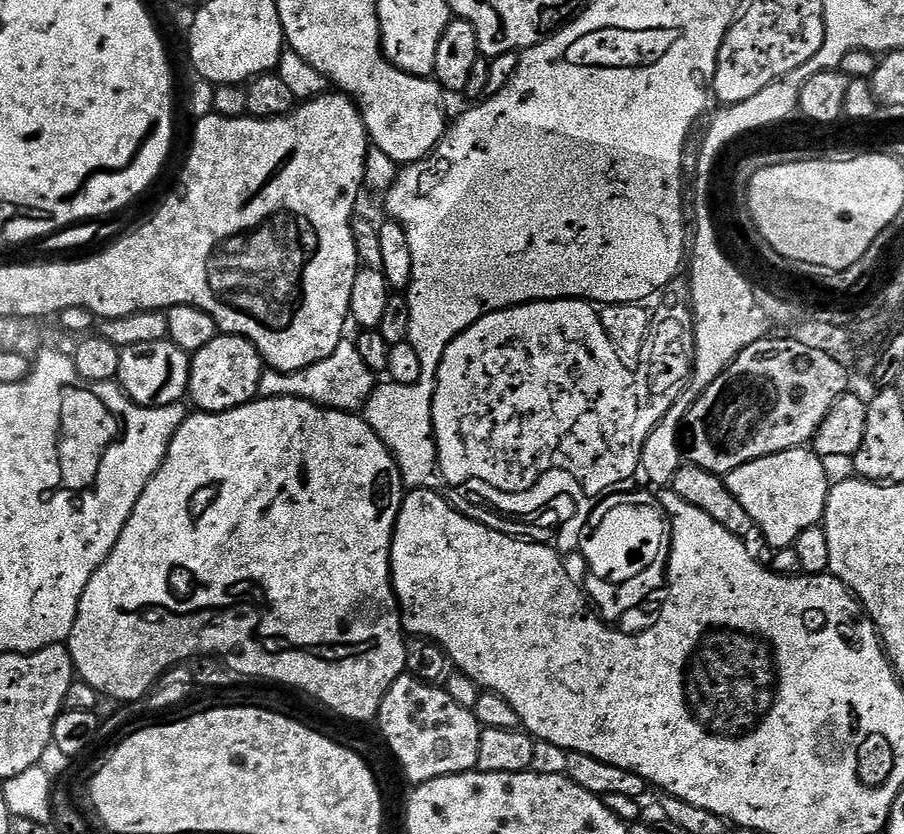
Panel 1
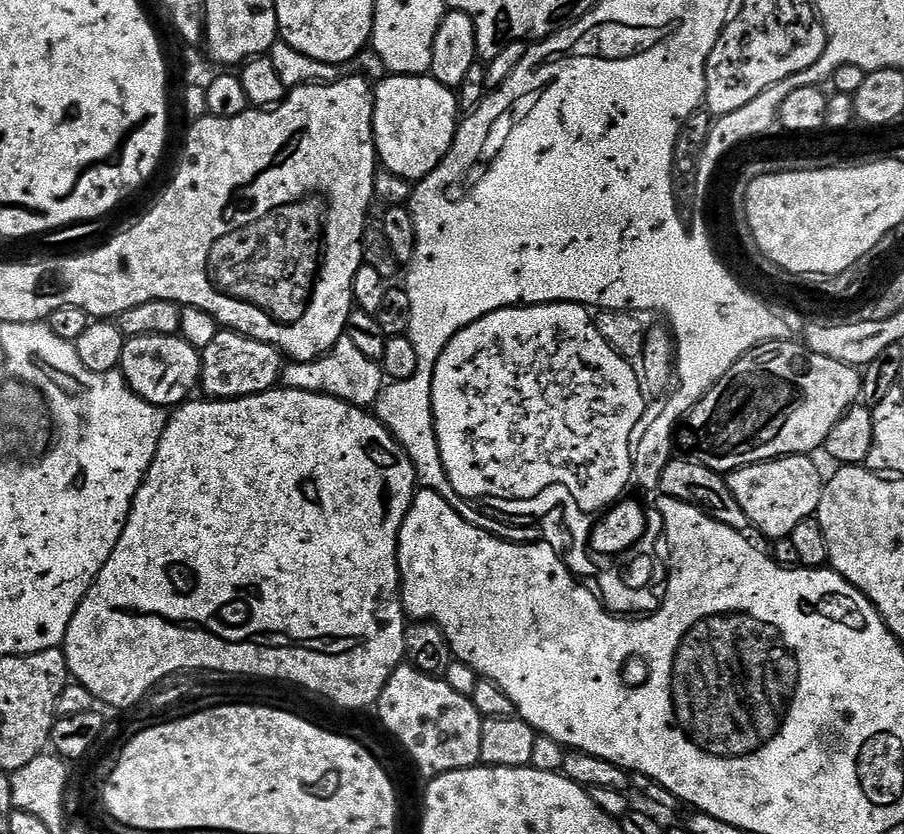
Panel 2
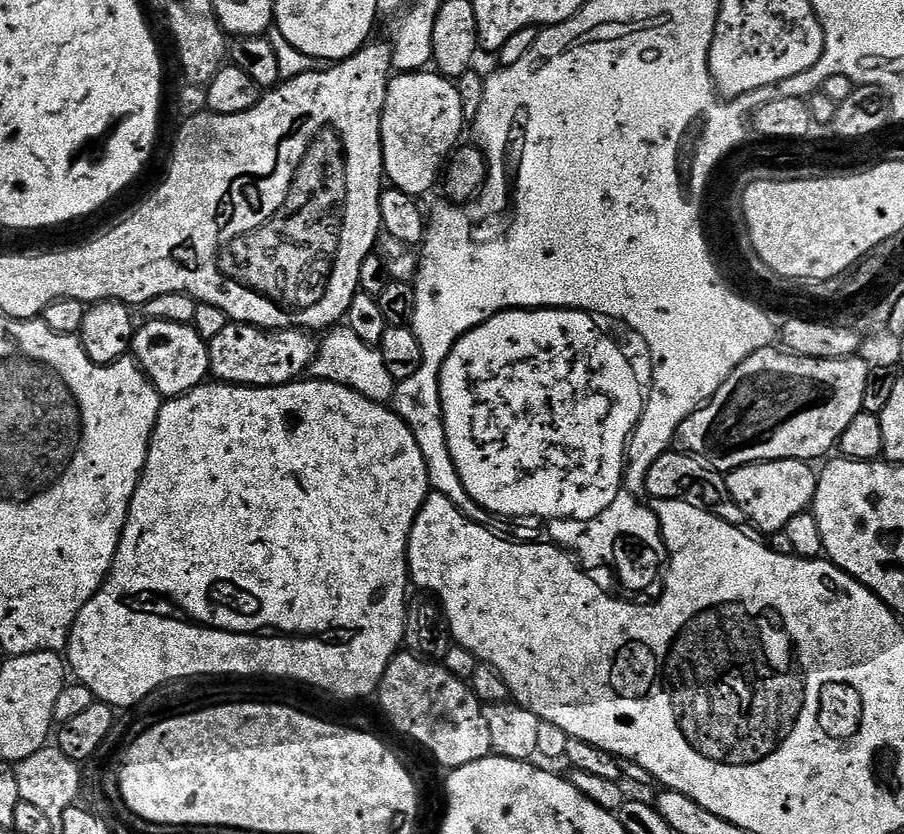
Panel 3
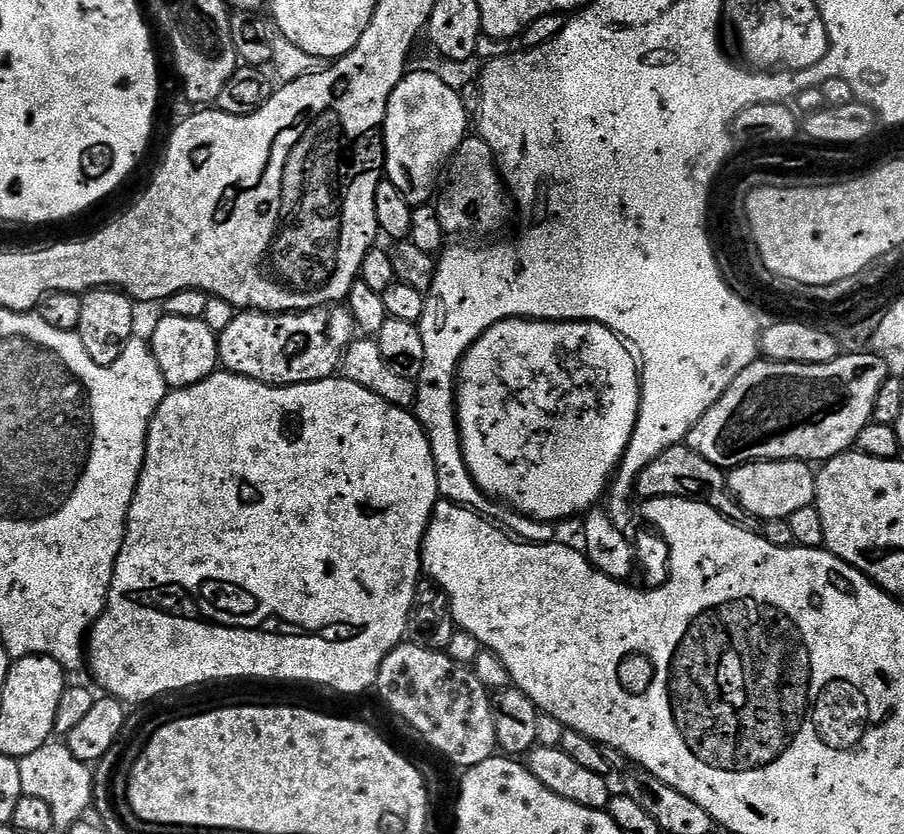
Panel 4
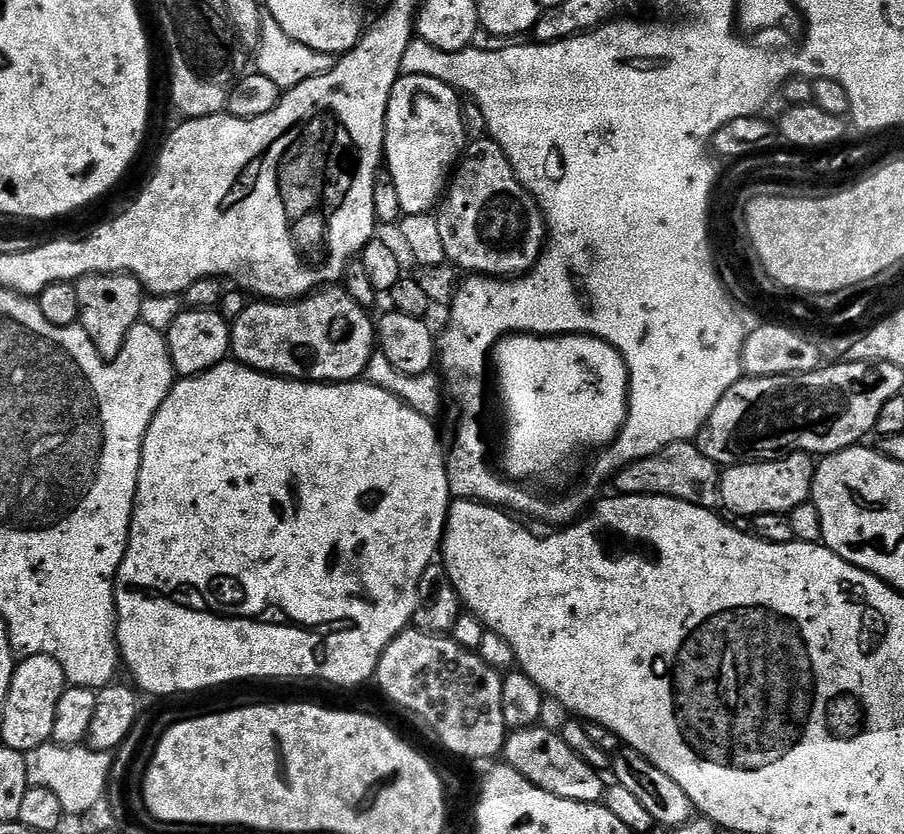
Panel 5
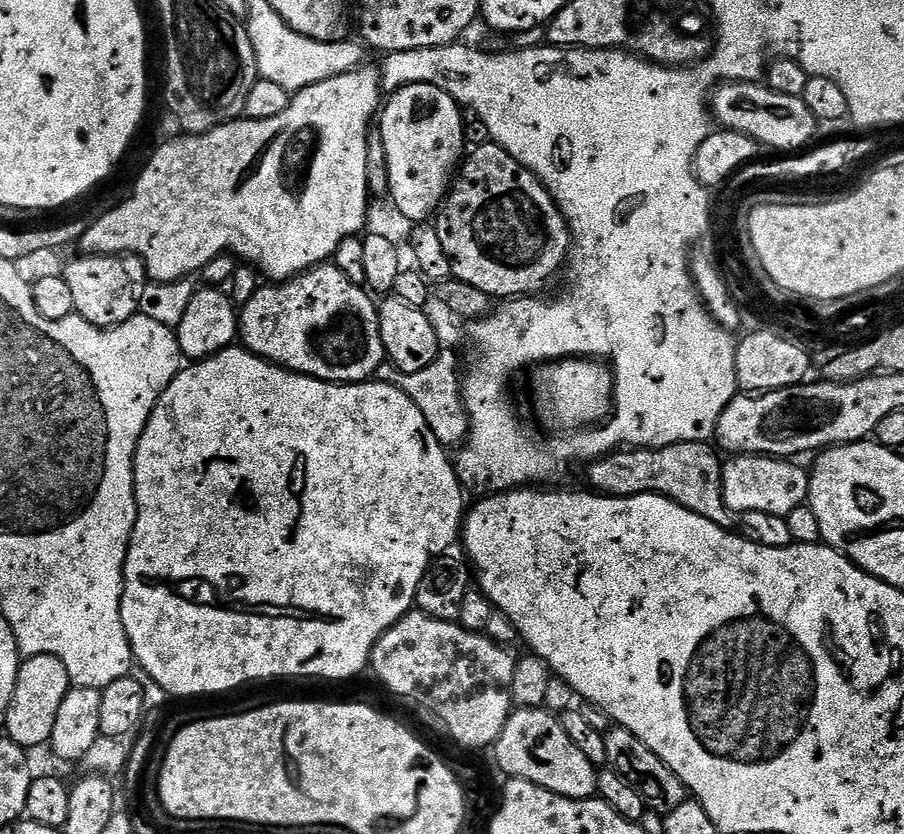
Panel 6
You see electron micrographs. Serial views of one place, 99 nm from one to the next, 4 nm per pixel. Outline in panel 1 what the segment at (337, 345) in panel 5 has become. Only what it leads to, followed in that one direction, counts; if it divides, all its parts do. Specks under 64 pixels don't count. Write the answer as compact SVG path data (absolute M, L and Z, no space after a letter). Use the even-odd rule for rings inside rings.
M218 334L202 350L191 353L187 399L201 412L225 412L257 399L260 379L266 370L256 347L246 338Z

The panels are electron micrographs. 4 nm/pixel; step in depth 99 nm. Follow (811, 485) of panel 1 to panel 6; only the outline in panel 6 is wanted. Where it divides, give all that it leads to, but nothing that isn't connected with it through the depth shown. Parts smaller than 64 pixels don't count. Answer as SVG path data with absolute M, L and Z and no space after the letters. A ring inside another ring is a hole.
M736 454L722 468L722 494L729 513L763 510L765 514L788 517L790 510L805 507L808 498L809 473L788 458L745 456Z

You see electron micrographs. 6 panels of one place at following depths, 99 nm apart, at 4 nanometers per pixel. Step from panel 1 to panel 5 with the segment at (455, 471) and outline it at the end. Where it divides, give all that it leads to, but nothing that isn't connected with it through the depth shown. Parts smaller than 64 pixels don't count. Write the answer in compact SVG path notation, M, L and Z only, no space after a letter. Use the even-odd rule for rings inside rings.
M509 334L496 343L494 349L494 372L500 383L500 396L504 399L504 424L508 432L508 472L516 472L516 476L548 473L559 460L564 460L572 448L580 448L580 444L600 444L600 440L608 440L616 428L620 428L620 420L624 420L624 408L630 403L628 399L628 367L616 360L616 348L604 348L604 344L596 344L596 340L564 340L561 336L533 336L531 334Z

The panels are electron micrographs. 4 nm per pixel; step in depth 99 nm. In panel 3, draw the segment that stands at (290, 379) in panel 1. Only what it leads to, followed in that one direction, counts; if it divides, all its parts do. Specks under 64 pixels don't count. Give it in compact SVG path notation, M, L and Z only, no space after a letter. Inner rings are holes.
M347 326L333 327L325 336L328 337L319 343L316 356L312 359L311 379L341 384L368 400L387 405L396 392L398 381L392 377L390 370L386 370L379 347L362 342L362 338L357 338L354 330Z

